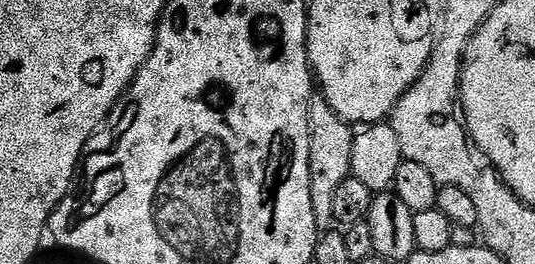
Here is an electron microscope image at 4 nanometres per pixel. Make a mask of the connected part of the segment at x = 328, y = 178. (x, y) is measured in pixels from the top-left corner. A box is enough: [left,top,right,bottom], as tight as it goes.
[309,97,354,229]

